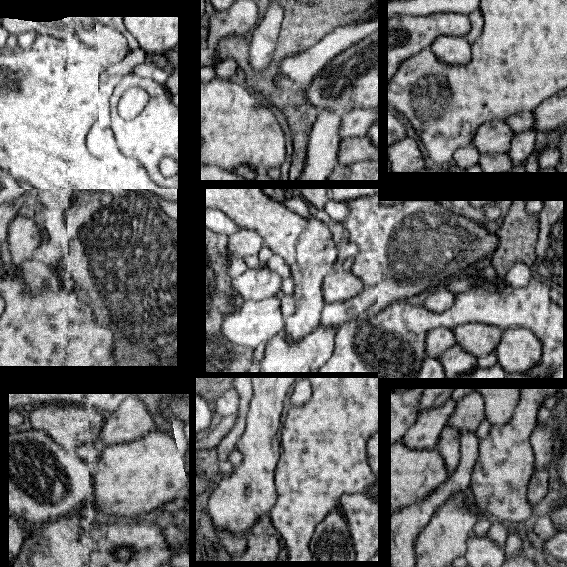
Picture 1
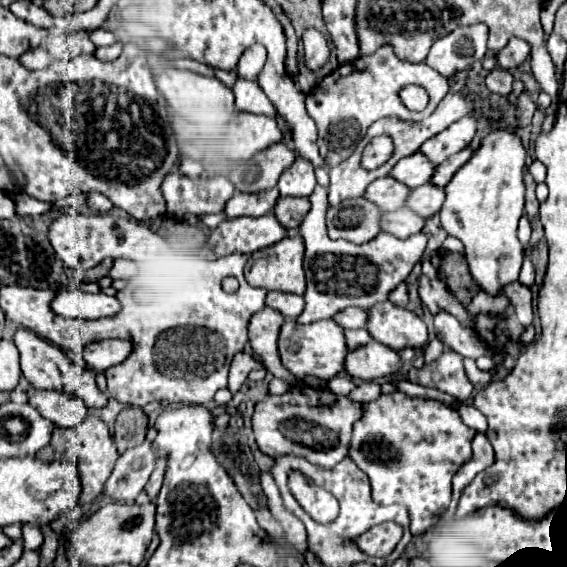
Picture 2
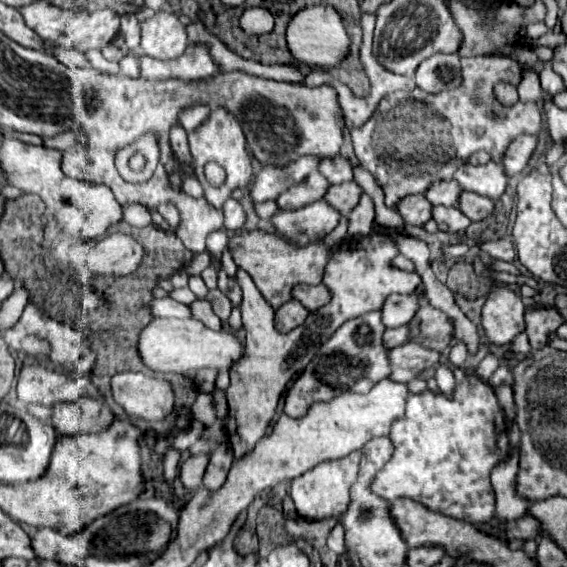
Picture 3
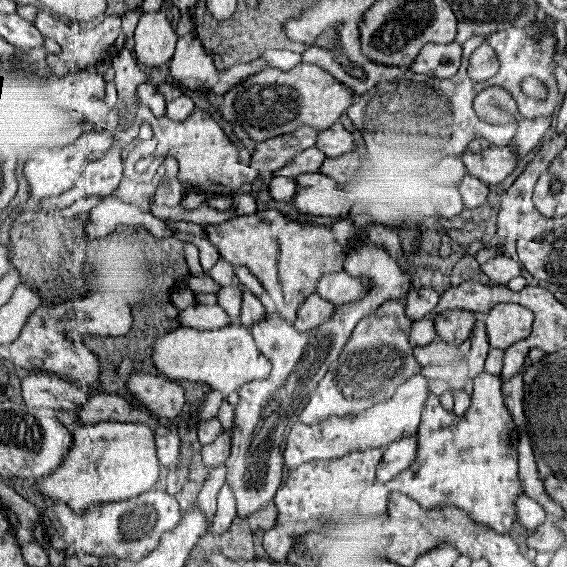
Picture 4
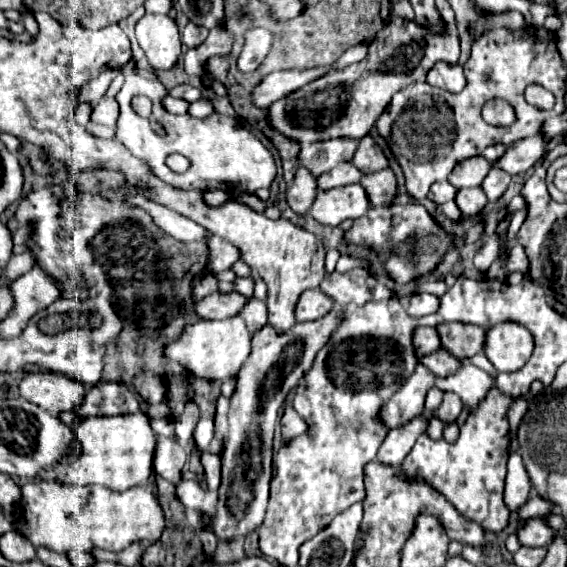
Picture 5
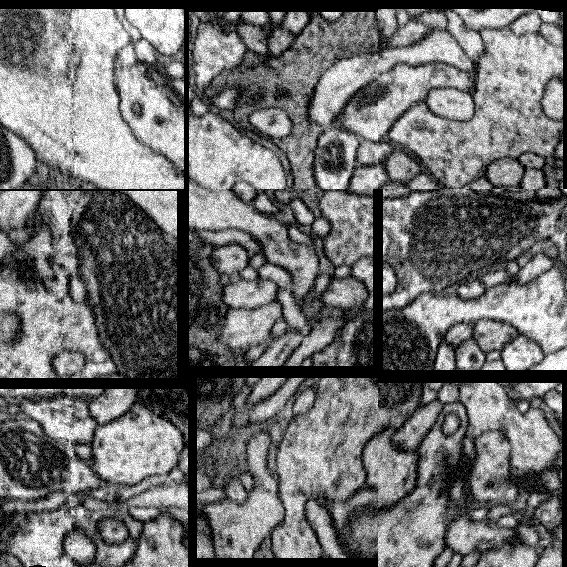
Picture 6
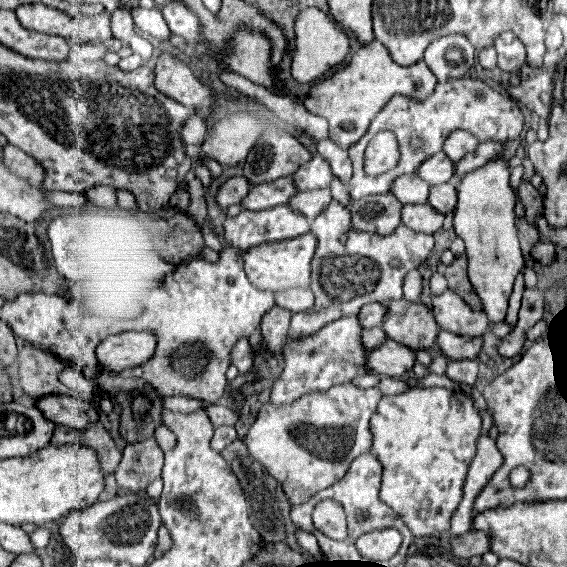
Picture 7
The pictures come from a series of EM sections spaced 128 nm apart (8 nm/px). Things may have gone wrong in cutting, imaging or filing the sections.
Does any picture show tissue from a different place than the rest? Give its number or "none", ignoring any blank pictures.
none

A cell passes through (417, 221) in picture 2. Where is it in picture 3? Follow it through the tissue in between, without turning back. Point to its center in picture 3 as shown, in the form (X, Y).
(451, 220)

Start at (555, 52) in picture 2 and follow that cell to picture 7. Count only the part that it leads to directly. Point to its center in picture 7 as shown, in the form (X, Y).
(554, 36)

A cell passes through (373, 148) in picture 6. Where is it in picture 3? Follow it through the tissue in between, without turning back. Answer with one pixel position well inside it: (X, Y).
(273, 181)

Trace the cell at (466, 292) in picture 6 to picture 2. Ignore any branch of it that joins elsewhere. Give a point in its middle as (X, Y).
(355, 318)

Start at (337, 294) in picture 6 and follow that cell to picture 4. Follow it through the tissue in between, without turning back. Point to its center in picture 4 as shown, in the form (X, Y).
(313, 312)

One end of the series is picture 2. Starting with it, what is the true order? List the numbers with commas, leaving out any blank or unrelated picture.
2, 7, 3, 4, 5, 1, 6

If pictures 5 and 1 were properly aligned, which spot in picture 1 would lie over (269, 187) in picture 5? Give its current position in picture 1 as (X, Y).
(273, 167)

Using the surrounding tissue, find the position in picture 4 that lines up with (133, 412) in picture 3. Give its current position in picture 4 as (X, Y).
(138, 414)

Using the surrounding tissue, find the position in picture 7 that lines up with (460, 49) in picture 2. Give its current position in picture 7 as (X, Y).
(456, 46)

